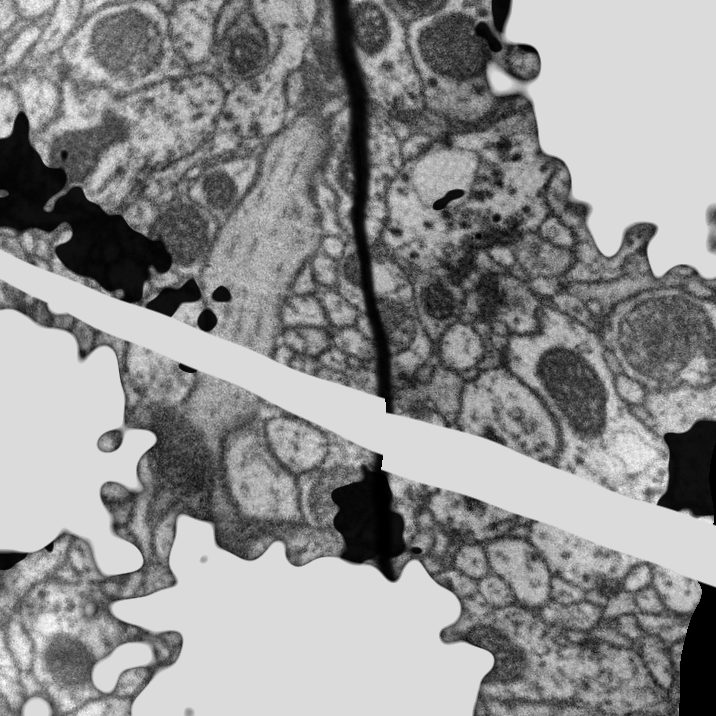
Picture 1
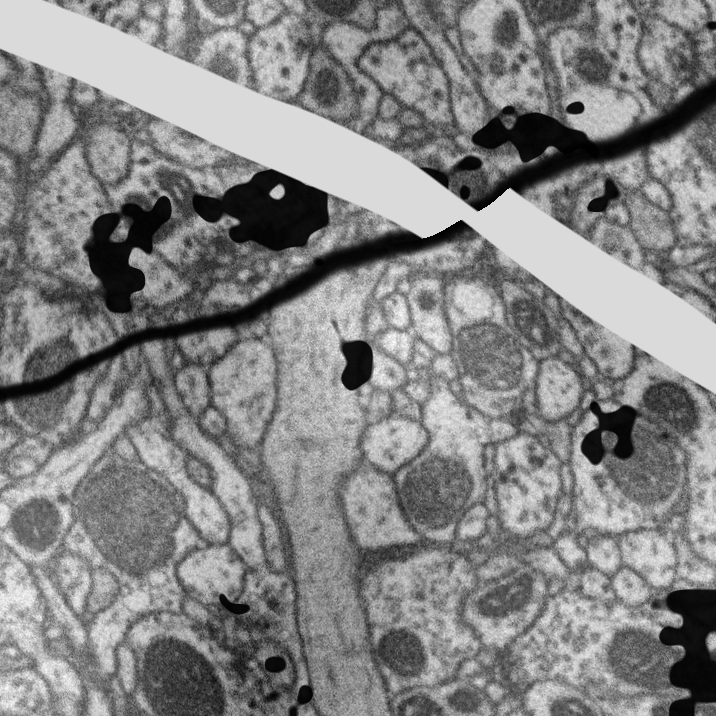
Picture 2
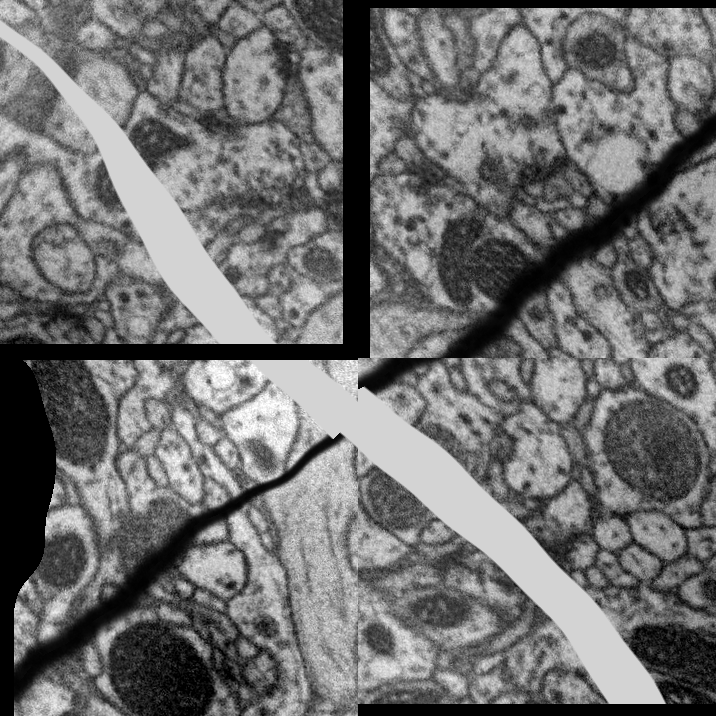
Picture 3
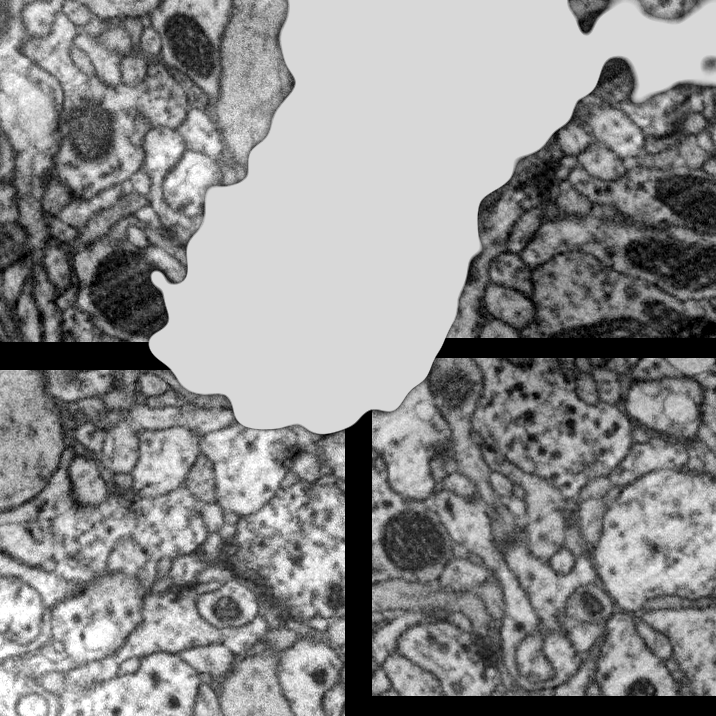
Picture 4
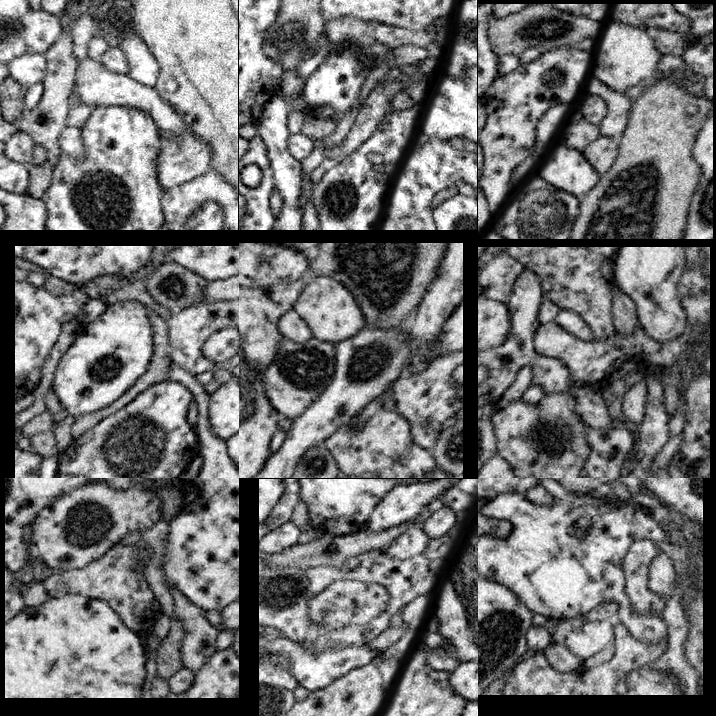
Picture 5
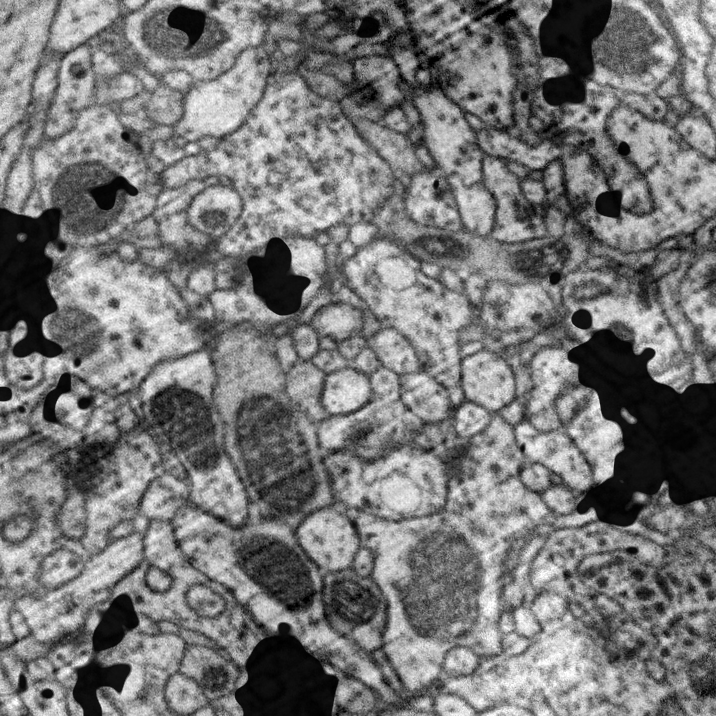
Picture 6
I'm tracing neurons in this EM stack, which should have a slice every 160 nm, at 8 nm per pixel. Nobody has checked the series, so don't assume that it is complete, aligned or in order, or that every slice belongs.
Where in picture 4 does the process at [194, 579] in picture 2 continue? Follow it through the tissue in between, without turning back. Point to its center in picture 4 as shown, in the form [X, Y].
[193, 188]

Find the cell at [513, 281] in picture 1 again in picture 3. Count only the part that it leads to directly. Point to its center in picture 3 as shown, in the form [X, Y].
[596, 300]

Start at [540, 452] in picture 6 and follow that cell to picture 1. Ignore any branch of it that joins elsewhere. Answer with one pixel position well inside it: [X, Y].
[516, 560]

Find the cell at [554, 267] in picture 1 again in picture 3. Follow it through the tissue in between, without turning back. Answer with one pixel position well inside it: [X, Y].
[635, 285]

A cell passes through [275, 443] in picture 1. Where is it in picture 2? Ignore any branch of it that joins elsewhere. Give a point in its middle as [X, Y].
[393, 442]

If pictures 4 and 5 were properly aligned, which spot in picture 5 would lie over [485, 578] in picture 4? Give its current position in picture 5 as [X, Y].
[493, 10]

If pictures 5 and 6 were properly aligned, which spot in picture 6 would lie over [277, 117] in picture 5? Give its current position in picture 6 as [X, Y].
[424, 98]

